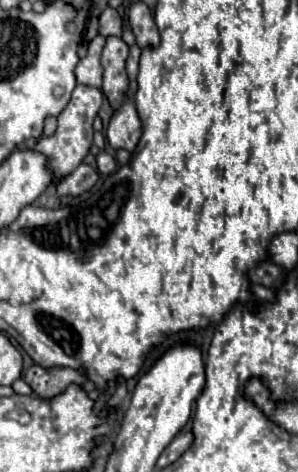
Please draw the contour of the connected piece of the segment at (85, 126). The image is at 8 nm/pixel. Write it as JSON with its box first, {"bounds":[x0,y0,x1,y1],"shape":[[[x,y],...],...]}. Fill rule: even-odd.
{"bounds":[32,85,102,183],"shape":[[[78,85],[76,91],[74,91],[74,97],[76,97],[76,101],[70,101],[64,107],[64,111],[58,115],[58,127],[56,127],[54,135],[50,135],[50,137],[42,135],[32,147],[32,151],[46,155],[48,169],[52,171],[54,183],[64,179],[66,175],[70,175],[82,163],[82,159],[88,155],[90,145],[92,145],[92,133],[94,133],[92,121],[98,115],[98,109],[102,105],[102,91],[96,89],[96,87]]]}

